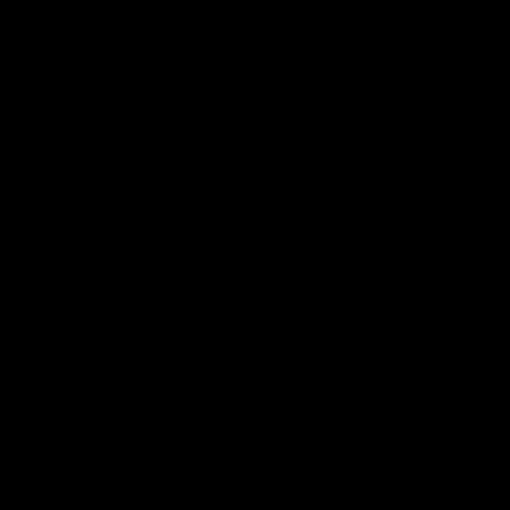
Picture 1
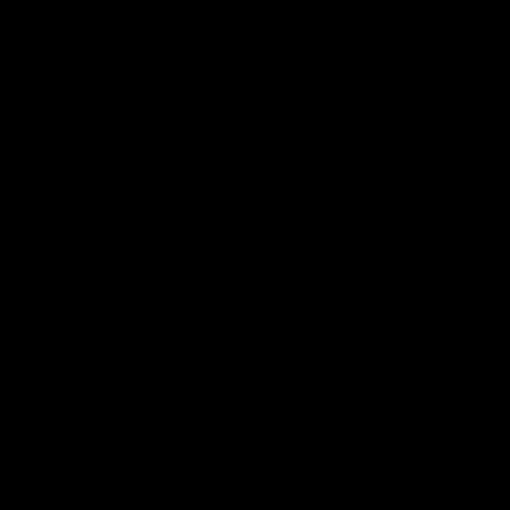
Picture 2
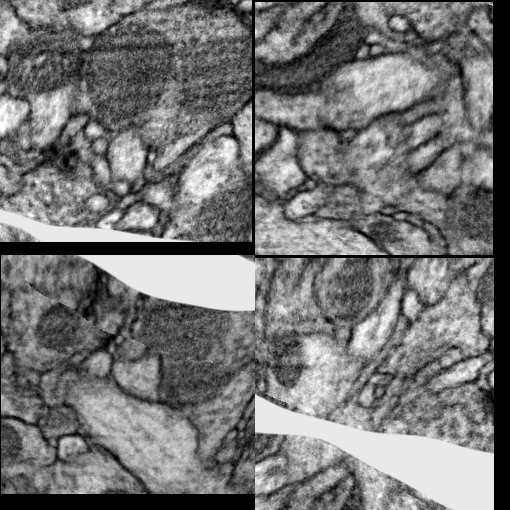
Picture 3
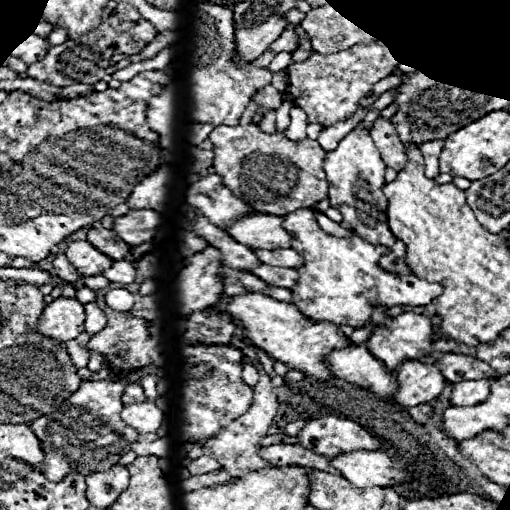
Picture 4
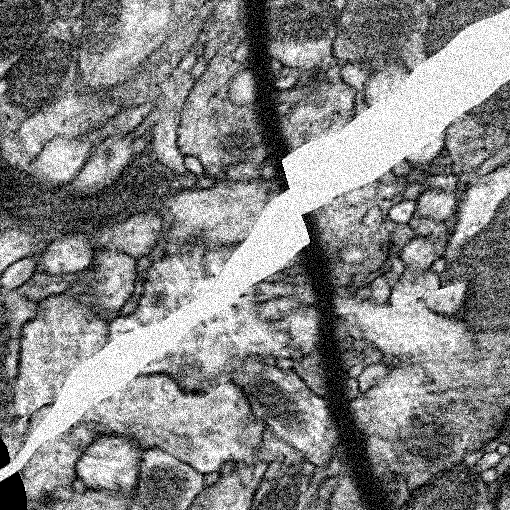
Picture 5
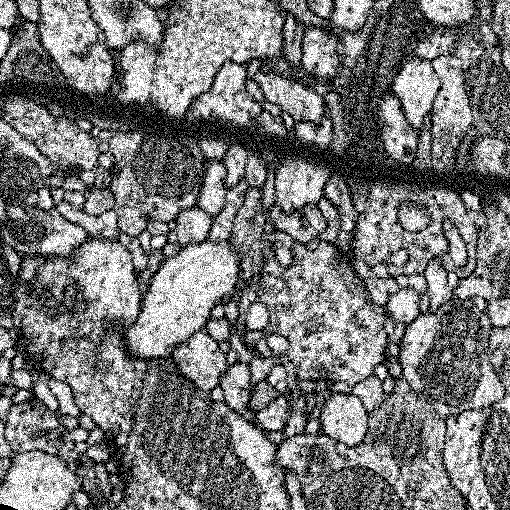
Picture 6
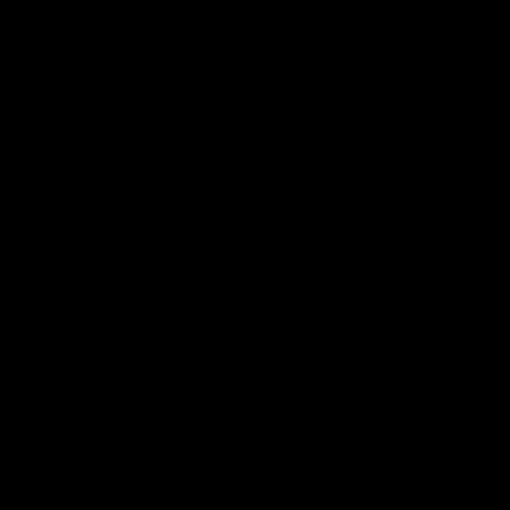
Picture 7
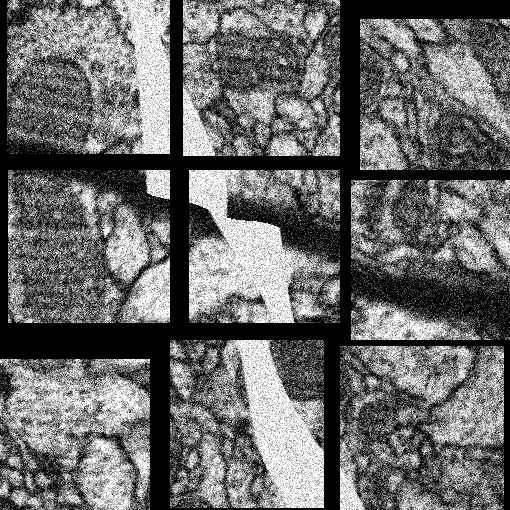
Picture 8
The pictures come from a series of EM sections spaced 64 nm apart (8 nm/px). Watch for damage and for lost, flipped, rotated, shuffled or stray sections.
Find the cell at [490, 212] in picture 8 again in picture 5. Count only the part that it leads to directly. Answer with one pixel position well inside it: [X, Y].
[60, 162]

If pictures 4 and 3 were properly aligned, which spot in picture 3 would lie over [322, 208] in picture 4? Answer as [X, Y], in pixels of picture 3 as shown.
[426, 216]

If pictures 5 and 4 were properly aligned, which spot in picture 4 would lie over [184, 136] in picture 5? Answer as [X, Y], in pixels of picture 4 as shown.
[241, 405]

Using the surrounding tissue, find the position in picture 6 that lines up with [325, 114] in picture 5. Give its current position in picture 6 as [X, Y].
[343, 353]

